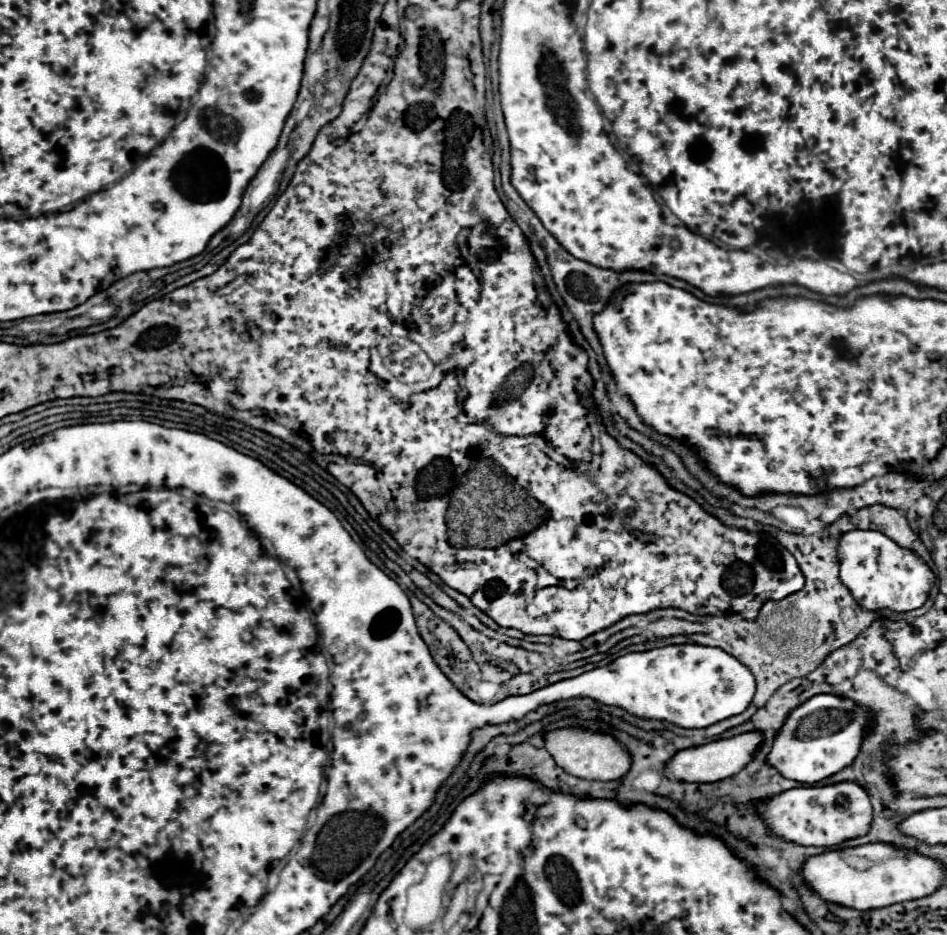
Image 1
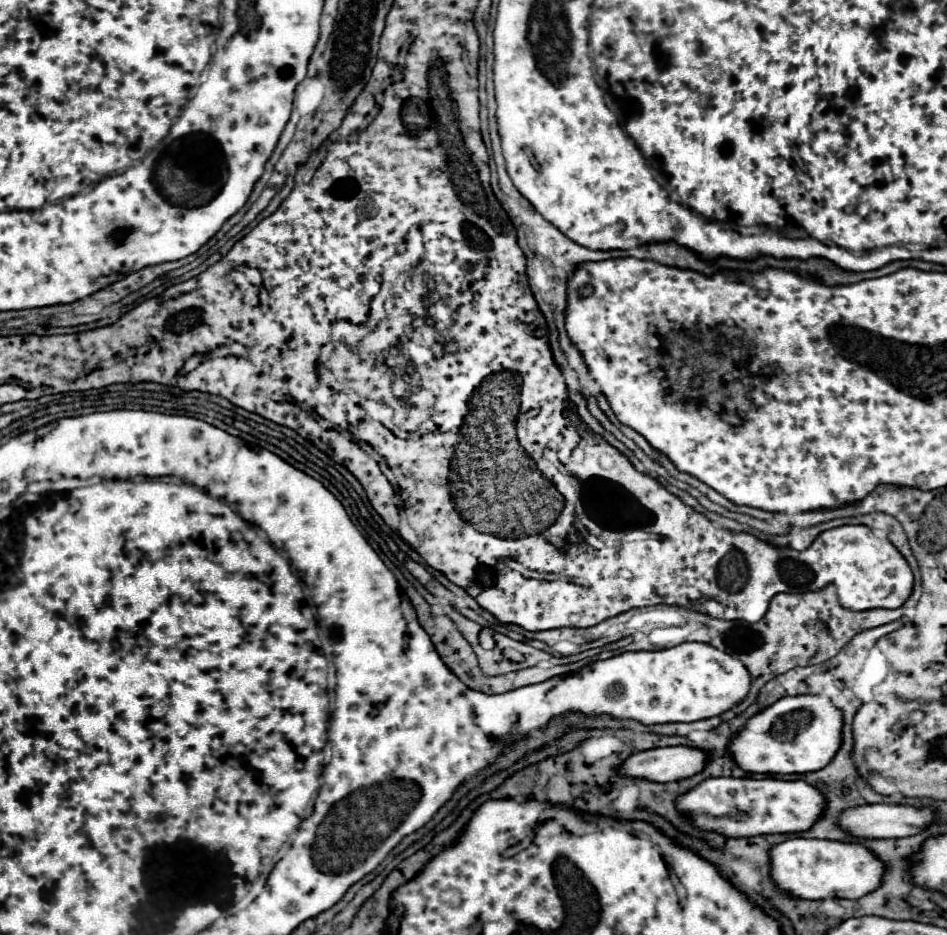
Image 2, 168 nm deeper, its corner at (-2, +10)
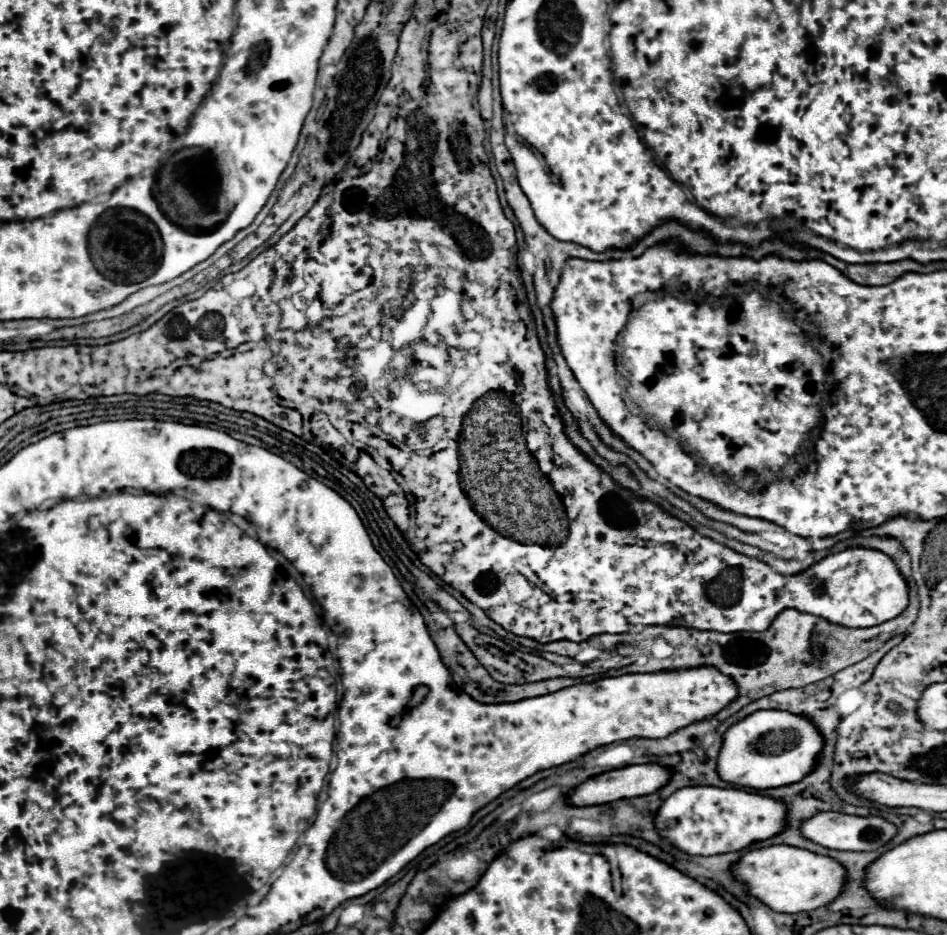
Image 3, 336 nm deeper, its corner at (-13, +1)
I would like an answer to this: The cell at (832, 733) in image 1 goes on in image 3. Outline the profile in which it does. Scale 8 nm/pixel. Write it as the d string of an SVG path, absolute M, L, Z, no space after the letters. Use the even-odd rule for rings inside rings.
M756 711L726 729L716 761L716 773L726 783L756 791L790 785L814 769L822 743L822 735L802 715L786 711Z

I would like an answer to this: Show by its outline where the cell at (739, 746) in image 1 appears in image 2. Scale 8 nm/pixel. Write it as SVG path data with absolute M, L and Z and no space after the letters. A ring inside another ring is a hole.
M667 746L631 754L619 772L623 776L647 778L653 782L675 782L699 774L705 762L709 762L705 750L693 750L693 746Z

